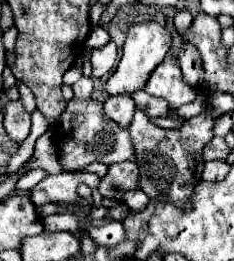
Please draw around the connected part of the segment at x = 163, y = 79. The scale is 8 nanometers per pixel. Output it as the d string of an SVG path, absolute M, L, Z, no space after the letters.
M165 59L149 77L145 91L153 97L161 97L165 99L171 107L171 111L179 109L185 103L193 103L195 101L195 87L187 85L183 81L183 73L179 69L179 65L173 59Z

